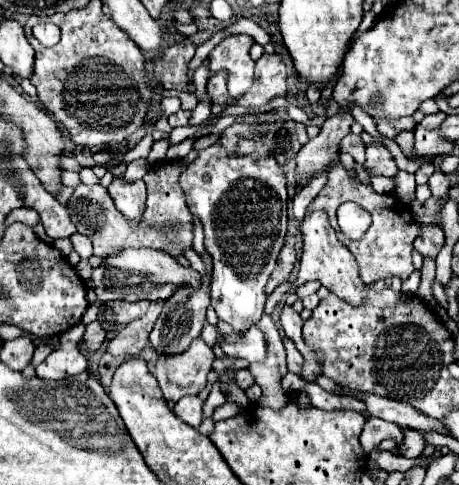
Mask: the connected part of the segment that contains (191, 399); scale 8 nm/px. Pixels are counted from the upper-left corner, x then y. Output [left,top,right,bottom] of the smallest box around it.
[174,395,202,427]

